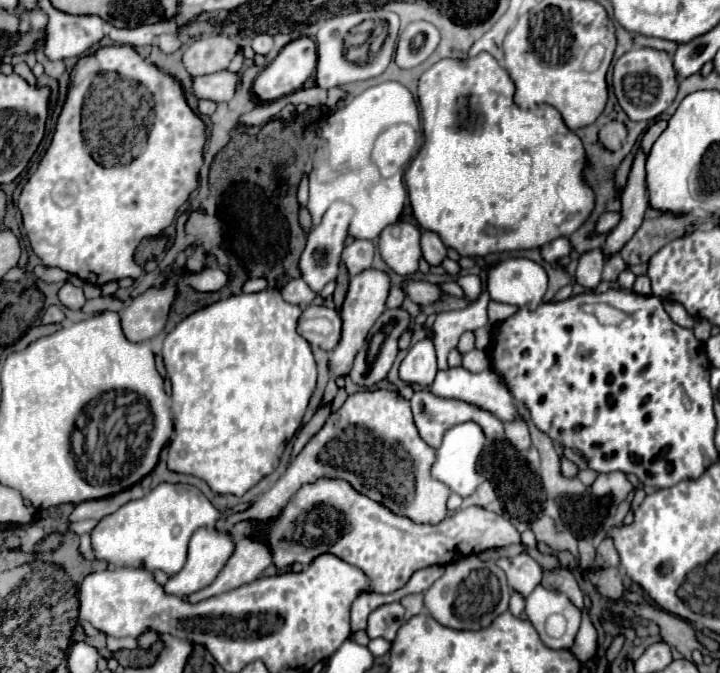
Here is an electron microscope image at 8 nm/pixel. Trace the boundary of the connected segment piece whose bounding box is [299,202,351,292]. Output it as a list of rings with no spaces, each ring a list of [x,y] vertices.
[[[335,202],[327,210],[327,216],[323,216],[321,224],[311,230],[311,234],[307,238],[307,246],[305,246],[301,260],[299,260],[299,270],[301,270],[301,278],[307,282],[307,286],[313,292],[321,292],[327,282],[335,280],[337,270],[339,270],[339,262],[341,262],[341,250],[347,240],[349,220],[351,220],[351,206],[343,204],[343,202]]]

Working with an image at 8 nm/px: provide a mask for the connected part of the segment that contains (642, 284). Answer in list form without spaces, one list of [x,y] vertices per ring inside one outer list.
[[[639,276],[639,278],[636,278],[631,290],[633,290],[635,294],[643,294],[643,296],[651,296],[651,294],[653,294],[653,292],[651,292],[651,282],[649,282],[647,276]]]

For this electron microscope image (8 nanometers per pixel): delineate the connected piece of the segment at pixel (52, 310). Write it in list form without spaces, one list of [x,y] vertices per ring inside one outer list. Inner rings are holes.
[[[47,306],[47,308],[43,310],[43,316],[41,316],[41,322],[43,322],[43,324],[53,324],[53,322],[61,324],[63,320],[65,320],[65,314],[63,314],[61,308],[57,308],[57,306]]]

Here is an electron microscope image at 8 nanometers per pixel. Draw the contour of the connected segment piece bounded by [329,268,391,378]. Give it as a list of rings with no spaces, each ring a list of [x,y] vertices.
[[[363,270],[357,276],[351,278],[349,288],[347,288],[347,296],[345,302],[341,306],[341,320],[343,320],[343,328],[341,328],[341,340],[339,344],[329,352],[329,372],[339,378],[339,376],[347,376],[351,370],[351,364],[359,352],[359,348],[363,346],[363,340],[367,338],[367,332],[371,330],[371,326],[375,324],[375,320],[383,314],[385,310],[385,300],[389,294],[389,286],[391,280],[385,272],[381,270]]]

